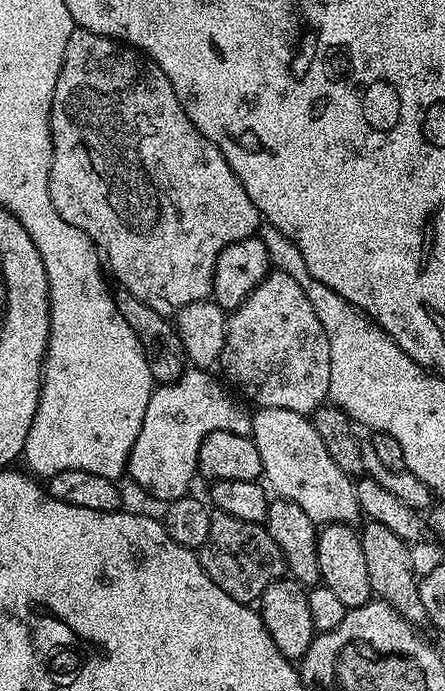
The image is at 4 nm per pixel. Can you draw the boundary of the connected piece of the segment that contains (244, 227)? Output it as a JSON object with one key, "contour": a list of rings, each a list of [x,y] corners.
{"contour":[[[73,27],[70,38],[66,41],[66,54],[62,62],[62,70],[58,82],[54,86],[52,99],[52,165],[48,189],[50,202],[54,202],[54,210],[70,222],[70,226],[78,226],[95,242],[97,249],[106,261],[109,273],[116,275],[117,285],[130,290],[134,298],[142,298],[146,306],[158,310],[163,316],[175,317],[177,312],[190,306],[190,302],[207,300],[212,295],[212,279],[218,262],[218,254],[226,250],[226,246],[245,240],[248,236],[257,235],[262,223],[260,212],[250,202],[250,194],[238,182],[234,170],[230,170],[230,162],[214,146],[214,142],[205,140],[198,126],[190,122],[186,110],[182,110],[182,102],[178,102],[178,94],[174,94],[174,86],[170,86],[170,78],[162,74],[162,70],[151,58],[133,48],[130,44],[122,44],[118,40],[111,40],[108,36],[94,34],[85,28]]]}

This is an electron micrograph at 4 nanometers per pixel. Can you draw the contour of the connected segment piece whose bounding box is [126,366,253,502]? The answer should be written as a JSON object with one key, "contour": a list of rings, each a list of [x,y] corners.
{"contour":[[[189,367],[174,383],[155,387],[150,402],[147,403],[142,430],[139,431],[138,438],[131,448],[126,470],[131,481],[165,502],[187,495],[188,486],[198,472],[201,446],[214,430],[226,430],[243,436],[251,435],[253,413],[251,409],[248,410],[249,405],[243,399],[235,401],[229,390],[212,374],[215,373],[207,369]]]}

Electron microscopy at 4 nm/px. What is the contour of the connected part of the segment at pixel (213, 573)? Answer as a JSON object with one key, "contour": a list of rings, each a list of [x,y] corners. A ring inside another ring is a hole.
{"contour":[[[222,511],[213,515],[210,534],[198,549],[198,555],[201,566],[214,582],[214,586],[226,590],[226,594],[230,594],[230,598],[240,604],[251,605],[259,601],[266,586],[281,579],[286,572],[282,550],[278,550],[278,542],[270,538],[263,523],[246,522]]]}

